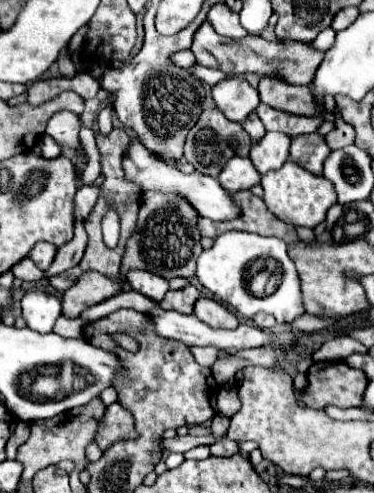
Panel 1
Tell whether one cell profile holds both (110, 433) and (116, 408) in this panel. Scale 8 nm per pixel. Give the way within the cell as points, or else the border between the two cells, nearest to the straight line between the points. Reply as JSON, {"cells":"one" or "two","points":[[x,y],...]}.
{"cells":"one","points":[[109,421]]}

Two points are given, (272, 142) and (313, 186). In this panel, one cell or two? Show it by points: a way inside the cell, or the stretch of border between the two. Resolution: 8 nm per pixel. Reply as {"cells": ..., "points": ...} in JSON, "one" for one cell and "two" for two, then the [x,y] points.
{"cells":"two","points":[[262,176],[265,176],[269,171],[281,169],[281,167],[288,160],[290,160]]}

